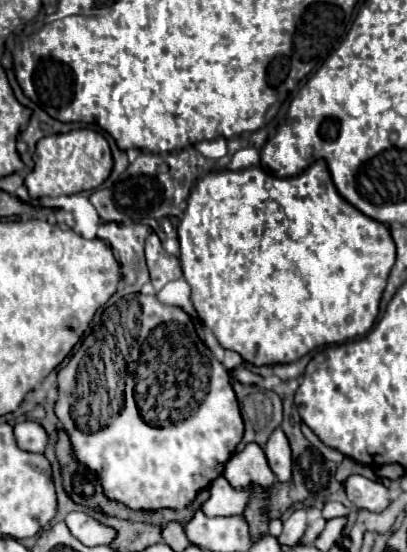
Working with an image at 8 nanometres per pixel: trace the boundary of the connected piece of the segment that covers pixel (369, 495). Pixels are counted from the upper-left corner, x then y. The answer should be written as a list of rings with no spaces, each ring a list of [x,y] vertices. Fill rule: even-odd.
[[[349,475],[345,479],[343,487],[345,487],[347,499],[361,509],[383,511],[387,507],[387,503],[391,501],[387,487],[383,487],[377,481],[367,479],[367,477],[361,477],[361,475]]]

